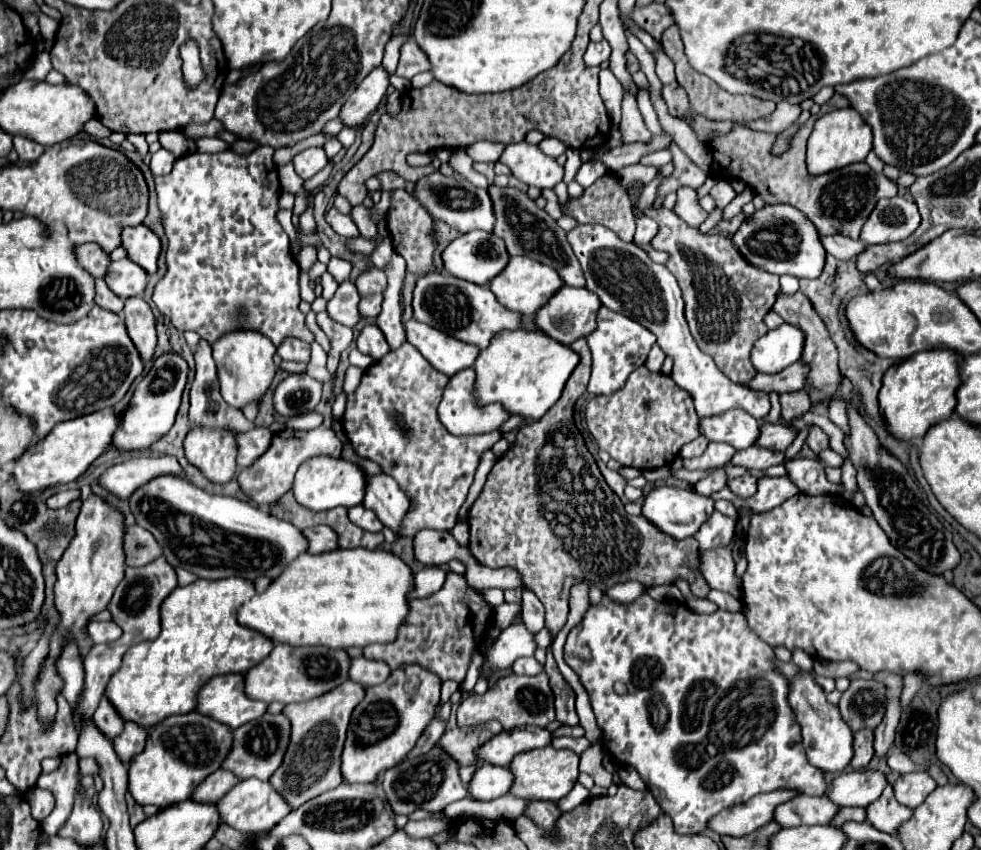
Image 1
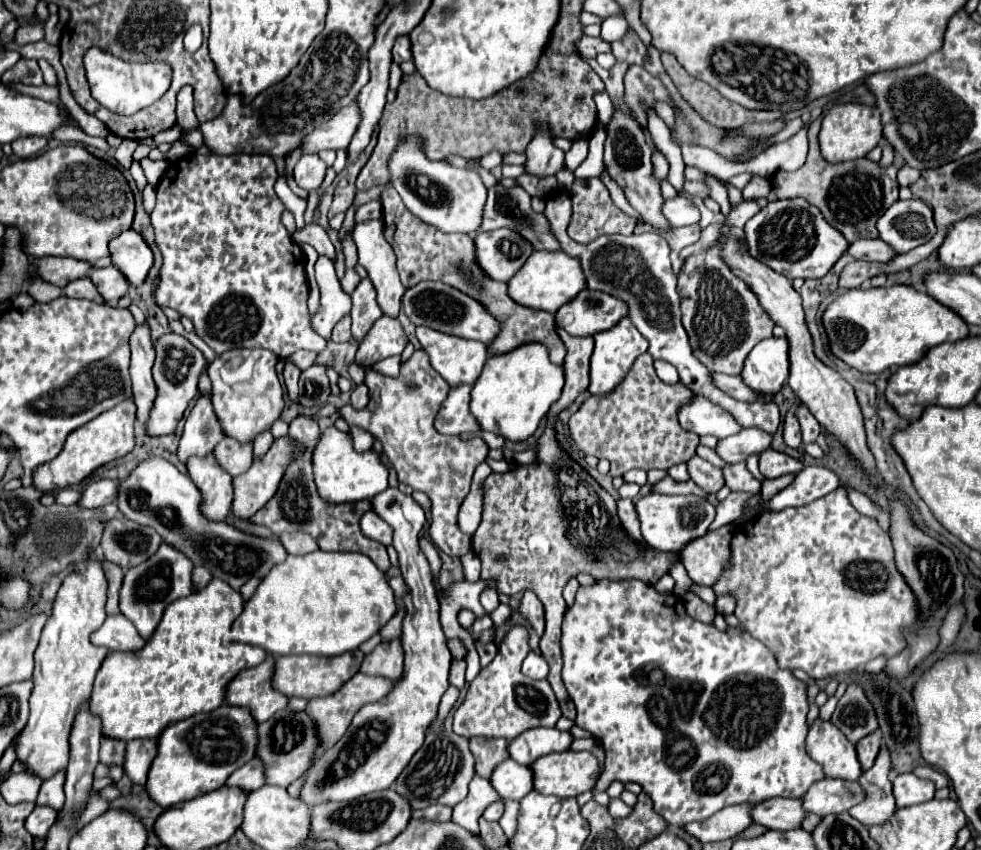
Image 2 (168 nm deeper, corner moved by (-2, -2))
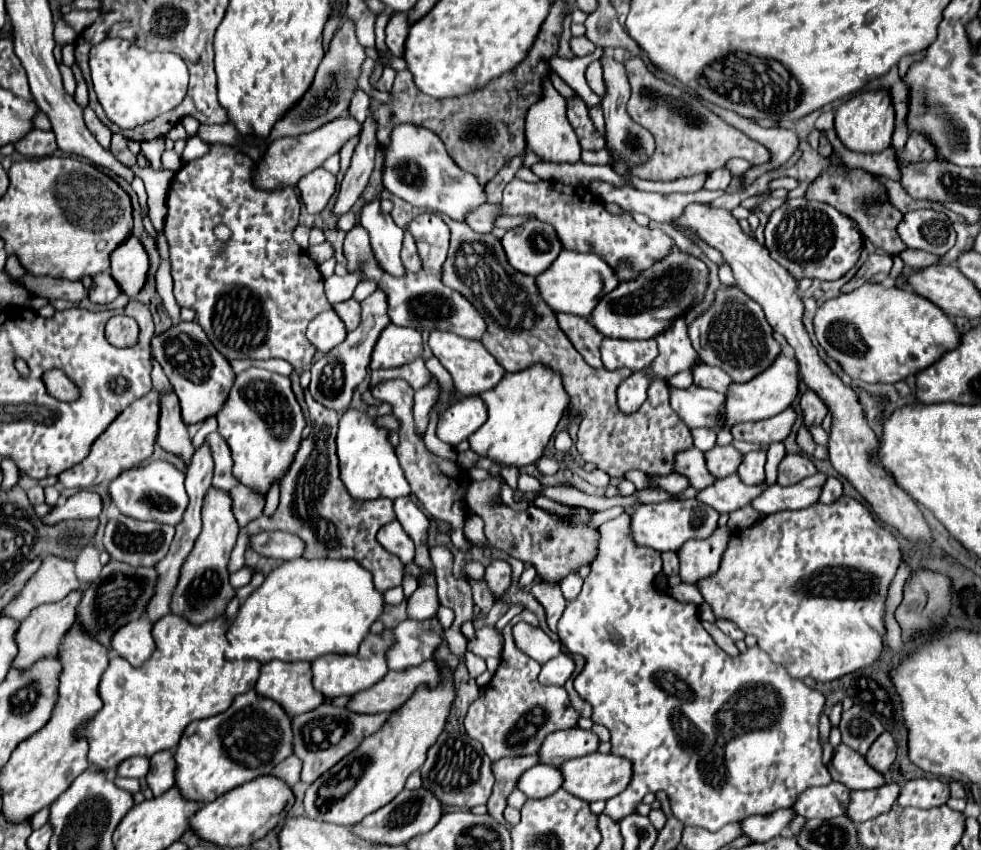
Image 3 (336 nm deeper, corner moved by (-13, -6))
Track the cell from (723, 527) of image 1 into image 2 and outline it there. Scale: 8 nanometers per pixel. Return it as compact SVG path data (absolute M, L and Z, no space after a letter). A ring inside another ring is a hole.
M732 491L718 507L716 507L716 519L712 521L710 529L718 529L722 525L728 525L736 519L740 519L742 511L744 511L744 503L748 503L748 499L752 499L754 495L748 495L748 493L738 493L738 491Z

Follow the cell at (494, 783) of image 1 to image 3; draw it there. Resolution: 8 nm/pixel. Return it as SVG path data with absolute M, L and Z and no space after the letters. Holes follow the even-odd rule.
M539 763L519 777L517 789L523 791L529 799L543 799L555 793L561 787L561 783L563 783L563 775L559 769Z

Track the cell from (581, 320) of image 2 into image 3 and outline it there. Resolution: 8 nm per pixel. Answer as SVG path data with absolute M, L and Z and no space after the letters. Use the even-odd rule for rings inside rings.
M677 247L671 255L659 261L653 269L643 271L637 281L621 283L611 293L603 295L589 315L589 323L605 337L617 339L651 339L667 329L675 317L683 315L697 299L703 297L707 287L707 267L699 259L681 253Z

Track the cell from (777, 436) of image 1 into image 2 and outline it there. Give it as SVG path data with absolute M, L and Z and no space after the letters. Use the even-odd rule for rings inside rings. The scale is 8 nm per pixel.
M742 429L740 433L728 439L720 439L714 451L726 463L740 463L746 461L746 457L752 453L766 451L770 447L770 441L772 441L770 433L764 433L760 429Z

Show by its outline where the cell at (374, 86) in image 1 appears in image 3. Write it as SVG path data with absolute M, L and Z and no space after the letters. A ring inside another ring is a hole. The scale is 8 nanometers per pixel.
M339 117L323 127L319 127L313 133L307 135L299 135L299 137L291 137L291 139L277 139L275 143L271 143L271 147L267 147L263 161L257 165L255 169L255 185L263 187L263 189L271 189L271 187L283 187L283 185L291 185L295 187L297 181L307 175L309 171L321 167L321 163L339 153L341 147L353 139L355 135L359 135L361 131L361 123L353 117Z

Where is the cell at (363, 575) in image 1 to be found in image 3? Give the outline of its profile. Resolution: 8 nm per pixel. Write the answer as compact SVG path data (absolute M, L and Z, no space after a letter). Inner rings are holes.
M299 557L285 561L241 605L229 629L231 647L225 658L269 663L271 659L313 661L329 653L355 655L383 611L383 593L377 591L371 573L355 559Z

